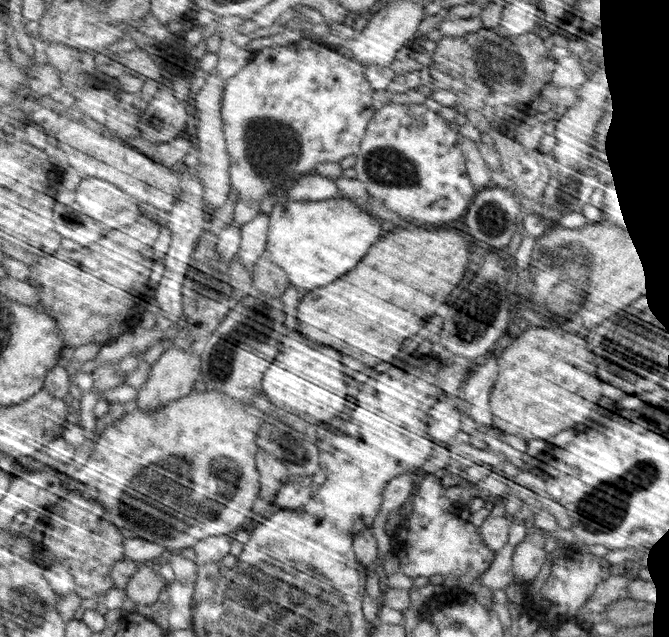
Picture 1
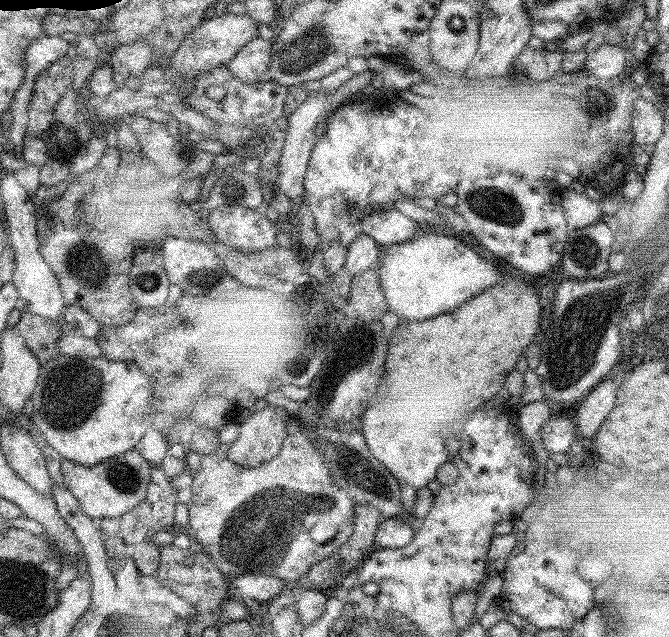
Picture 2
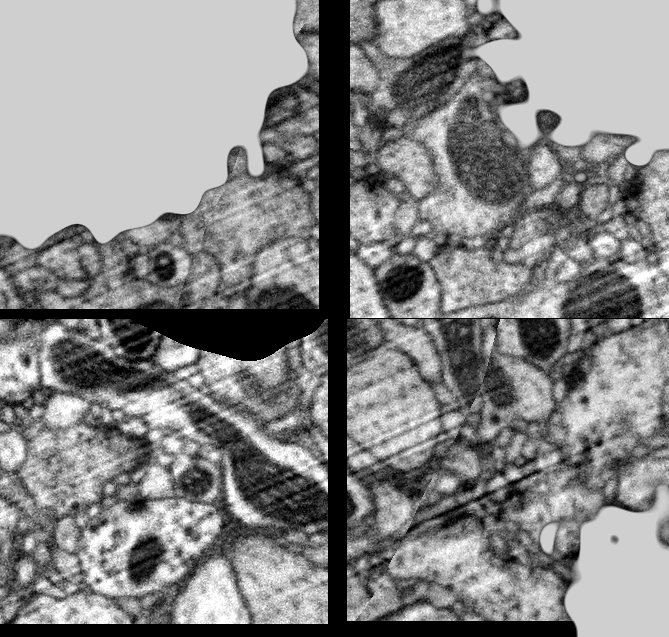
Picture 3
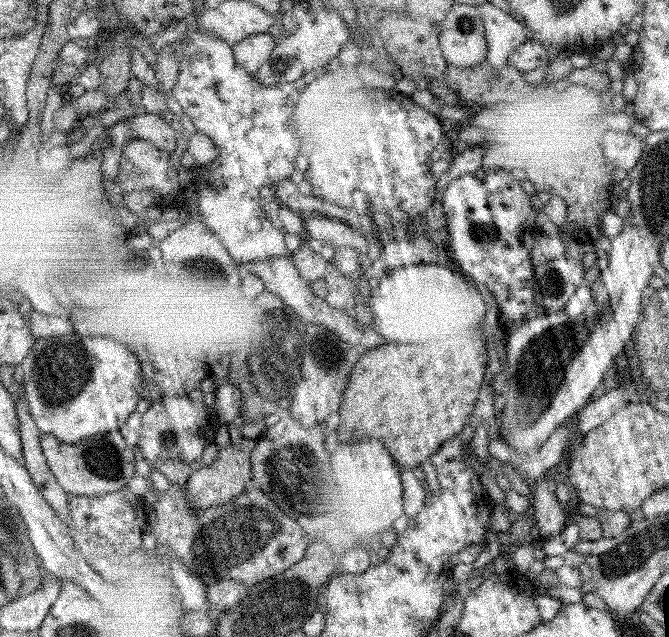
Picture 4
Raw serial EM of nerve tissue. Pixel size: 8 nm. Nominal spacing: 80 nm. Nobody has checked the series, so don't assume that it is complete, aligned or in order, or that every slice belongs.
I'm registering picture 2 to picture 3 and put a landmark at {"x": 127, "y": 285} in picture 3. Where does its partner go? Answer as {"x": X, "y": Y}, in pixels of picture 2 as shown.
{"x": 124, "y": 242}

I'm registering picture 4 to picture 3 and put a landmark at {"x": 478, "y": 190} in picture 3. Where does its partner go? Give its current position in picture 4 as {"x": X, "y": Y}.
{"x": 198, "y": 537}

